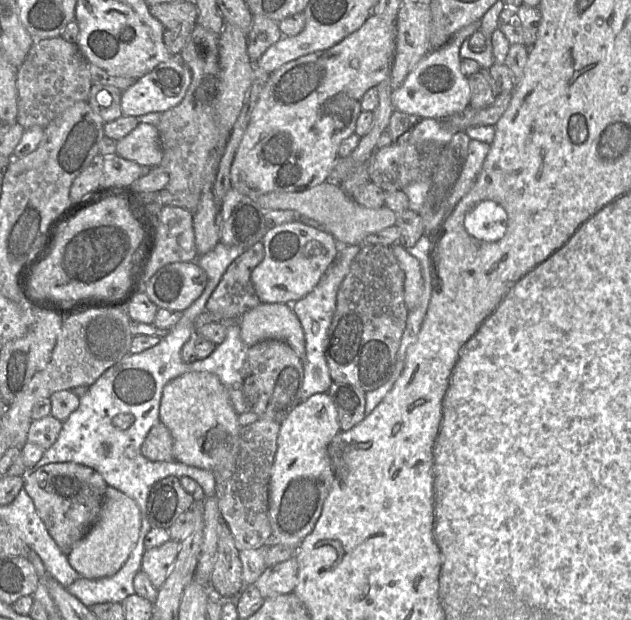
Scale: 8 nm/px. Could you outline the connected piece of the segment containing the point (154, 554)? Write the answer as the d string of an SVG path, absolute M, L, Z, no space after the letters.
M170 539L158 547L145 550L141 570L147 574L157 590L162 587L170 574L179 548L180 541Z

